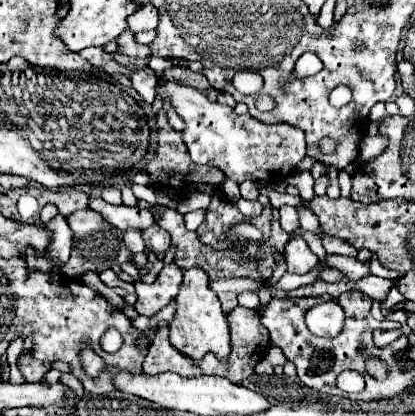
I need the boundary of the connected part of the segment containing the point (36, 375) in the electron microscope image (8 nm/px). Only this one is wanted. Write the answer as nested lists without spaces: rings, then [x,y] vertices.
[[[25,349],[17,357],[17,363],[19,363],[19,369],[21,369],[25,381],[43,381],[45,373],[51,369],[51,363],[49,361],[37,361],[31,355],[31,349]]]

